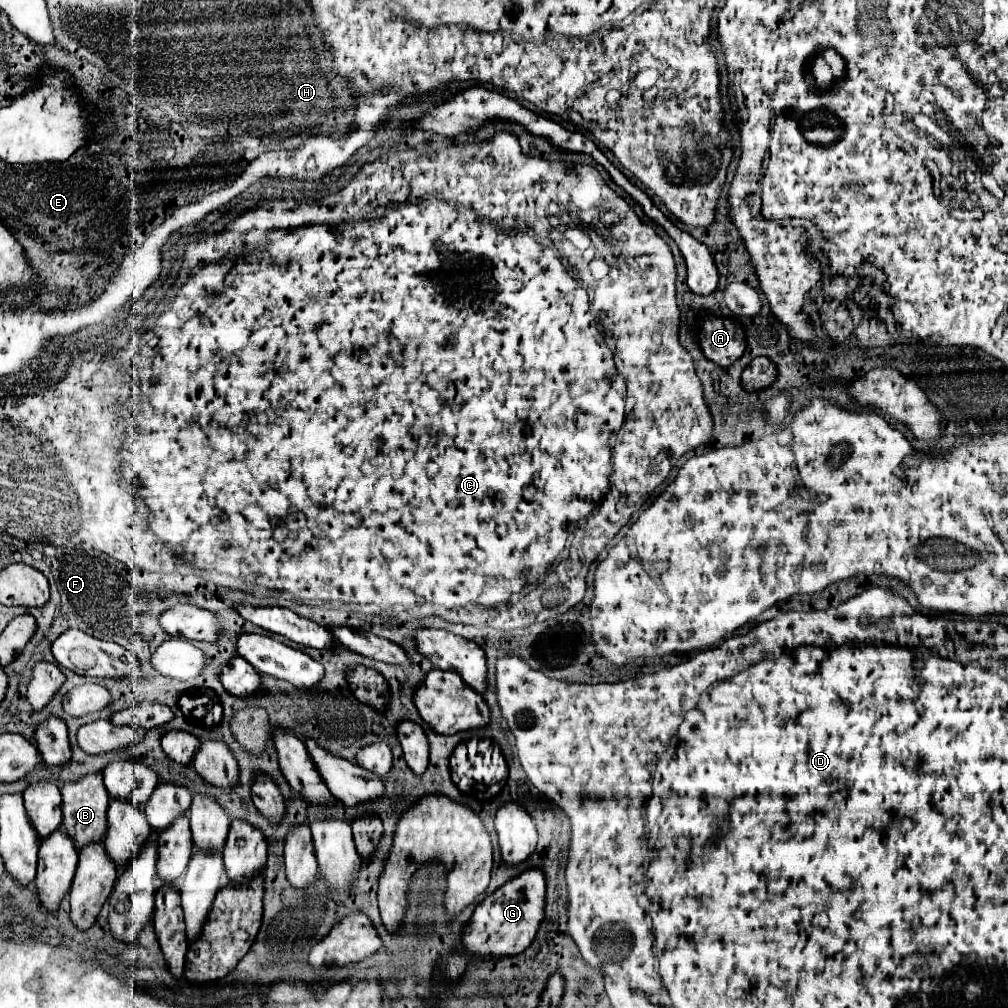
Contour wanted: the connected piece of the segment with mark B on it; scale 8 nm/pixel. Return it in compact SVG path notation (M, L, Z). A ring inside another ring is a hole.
M92 772L82 776L76 782L66 782L62 788L62 824L68 834L74 838L76 848L82 848L86 842L98 840L106 834L106 808L108 808L108 790L102 782L102 772Z

